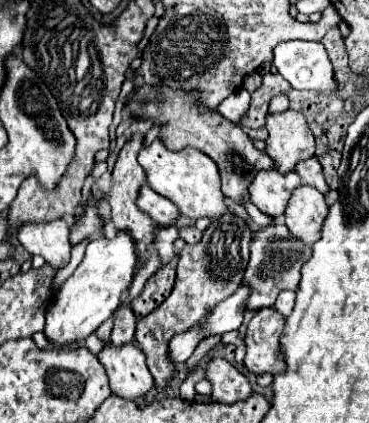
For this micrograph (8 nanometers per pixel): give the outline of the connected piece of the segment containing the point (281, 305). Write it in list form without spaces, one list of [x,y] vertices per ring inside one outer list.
[[[283,291],[283,293],[279,293],[279,297],[277,297],[277,301],[275,301],[273,307],[275,307],[281,315],[289,317],[291,311],[293,311],[293,305],[295,305],[295,291]]]

